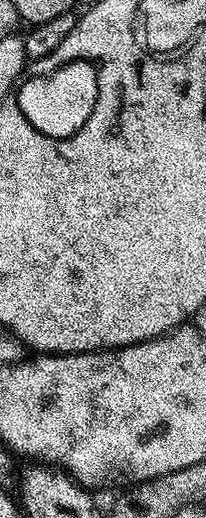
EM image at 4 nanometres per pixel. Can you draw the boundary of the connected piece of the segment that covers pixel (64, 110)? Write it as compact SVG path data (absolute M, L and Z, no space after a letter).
M72 60L50 74L27 76L17 88L16 100L23 116L44 136L67 139L86 123L97 101L97 66L89 60Z

